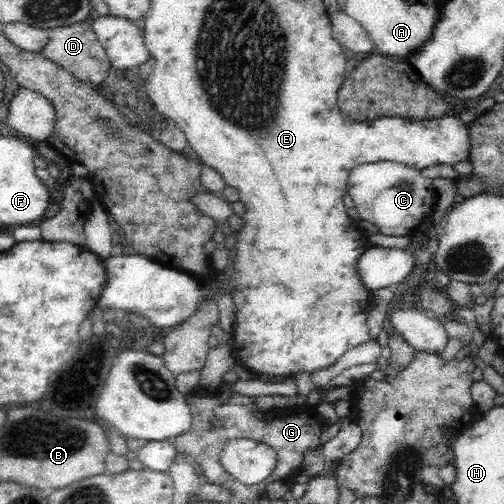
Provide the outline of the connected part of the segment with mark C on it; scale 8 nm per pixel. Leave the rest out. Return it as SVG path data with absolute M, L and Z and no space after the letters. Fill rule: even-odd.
M377 161L354 167L349 174L347 193L353 198L361 220L374 224L378 232L386 236L411 235L432 215L437 200L432 179L395 161Z

